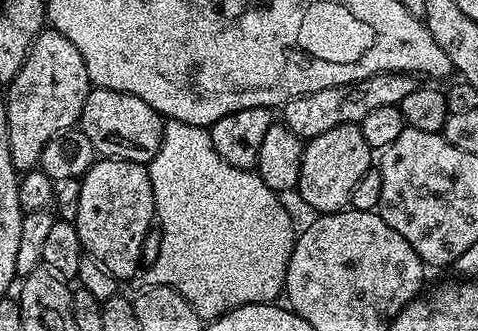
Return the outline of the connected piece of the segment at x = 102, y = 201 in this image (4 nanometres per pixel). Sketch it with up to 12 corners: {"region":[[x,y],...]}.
{"region":[[98,158],[73,223],[119,282],[156,220],[150,169]]}

